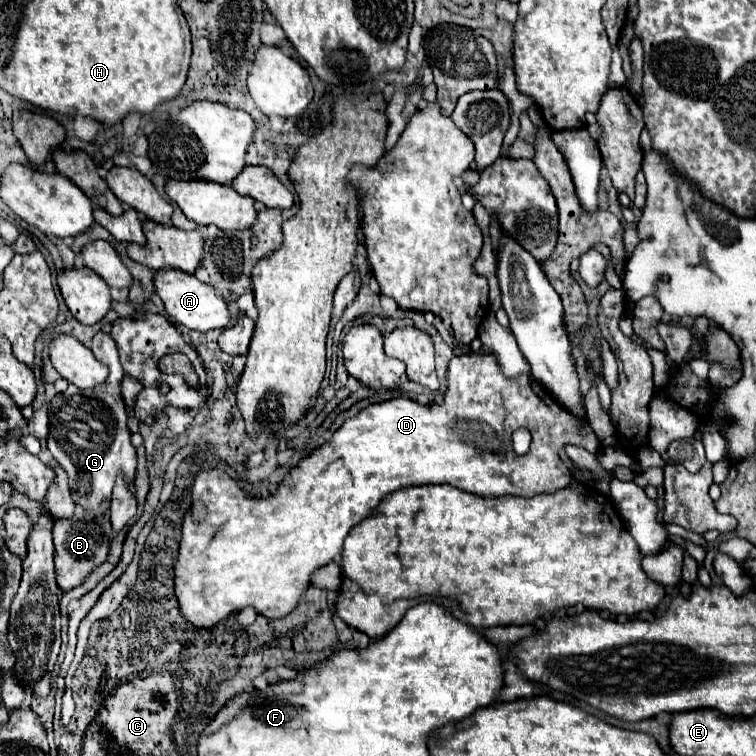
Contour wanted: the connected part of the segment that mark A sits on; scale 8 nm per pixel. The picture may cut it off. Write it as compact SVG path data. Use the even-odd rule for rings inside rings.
M164 268L164 272L154 274L154 284L156 284L158 296L166 306L166 312L182 326L198 332L208 332L214 328L224 330L230 324L230 310L224 298L220 298L210 284L200 282L194 274L184 274L184 272Z

